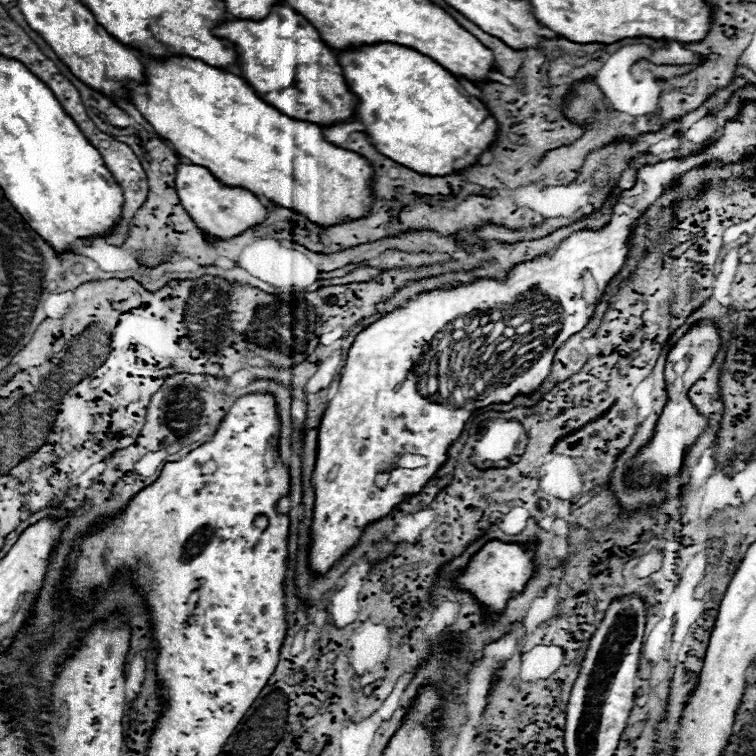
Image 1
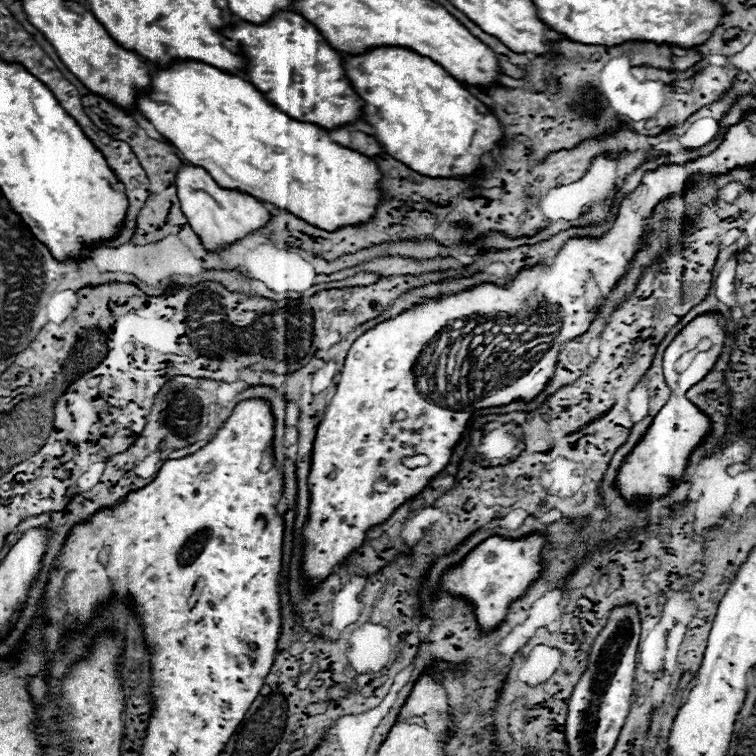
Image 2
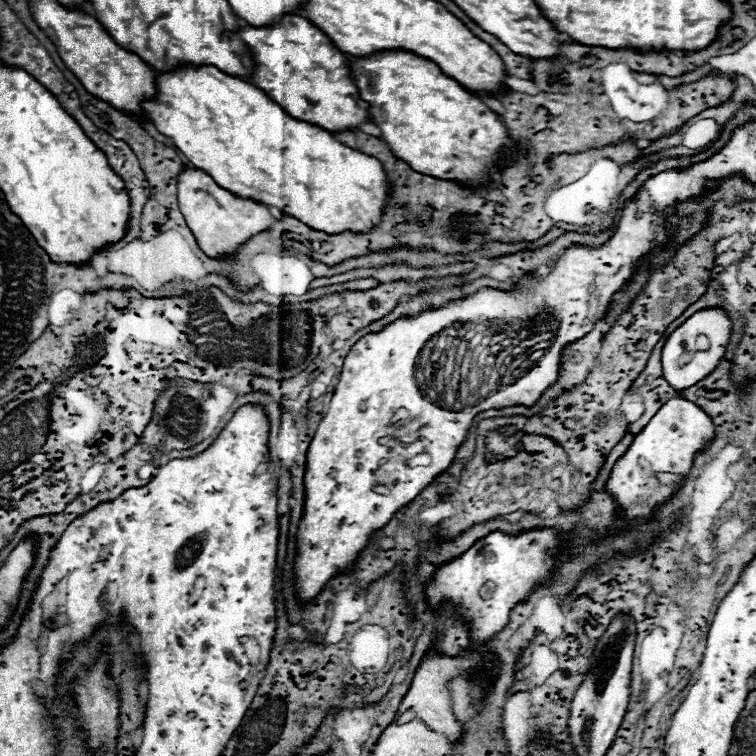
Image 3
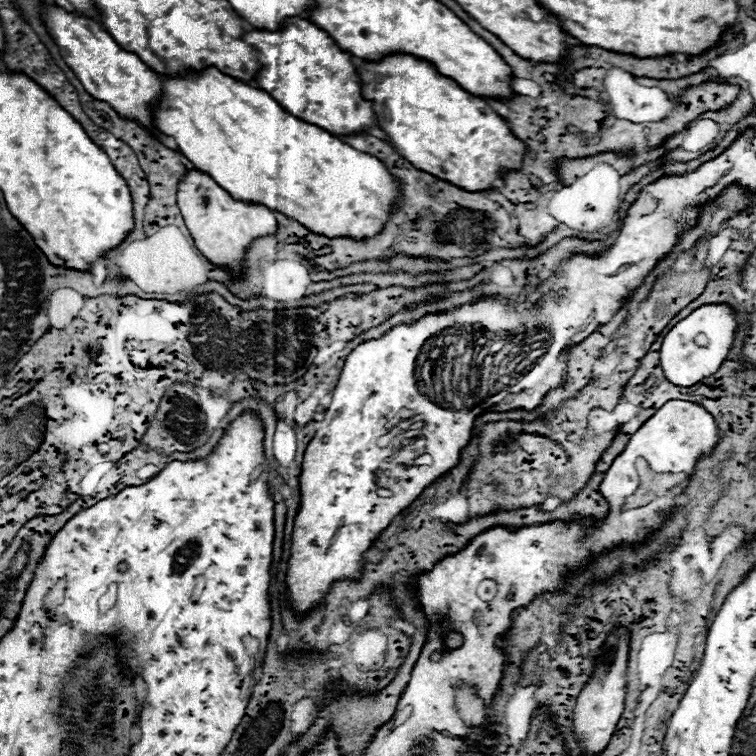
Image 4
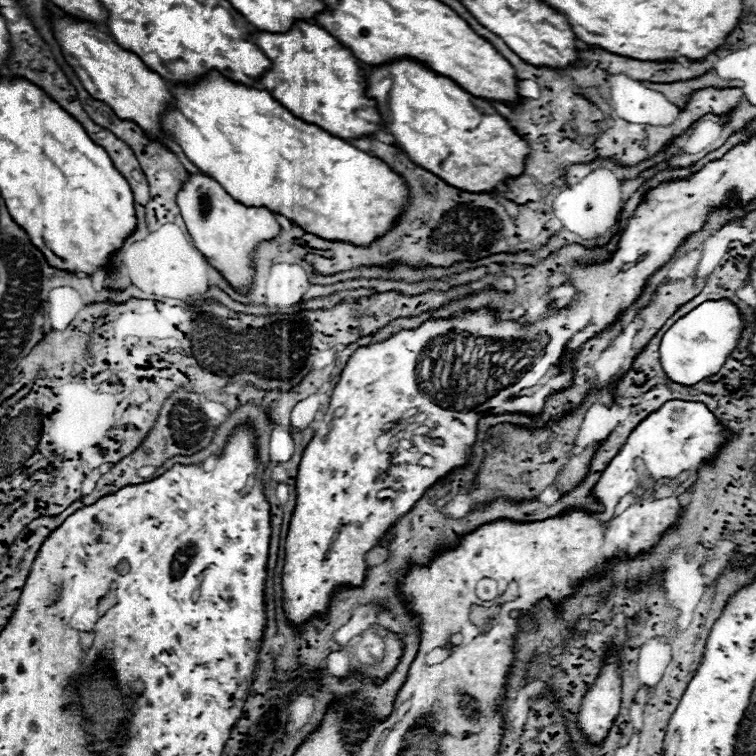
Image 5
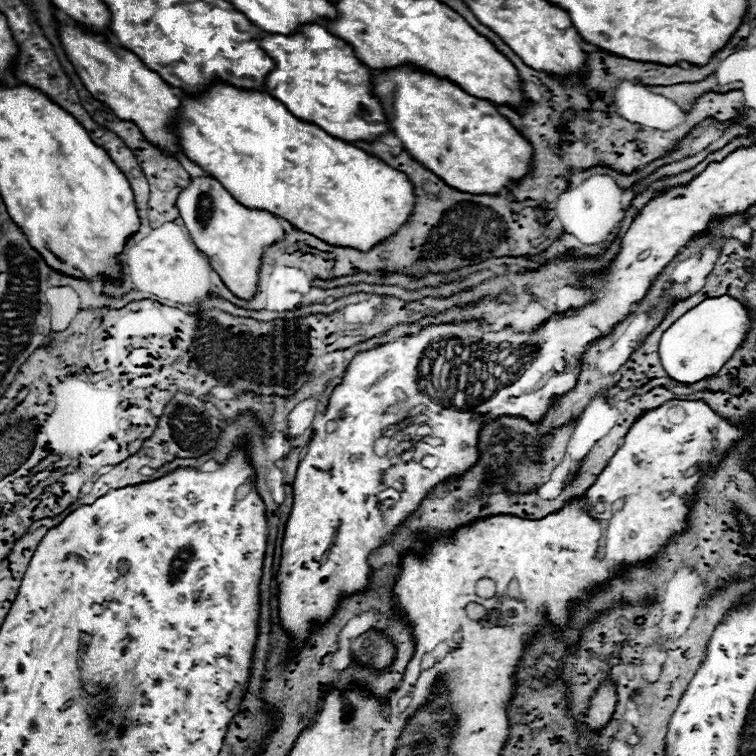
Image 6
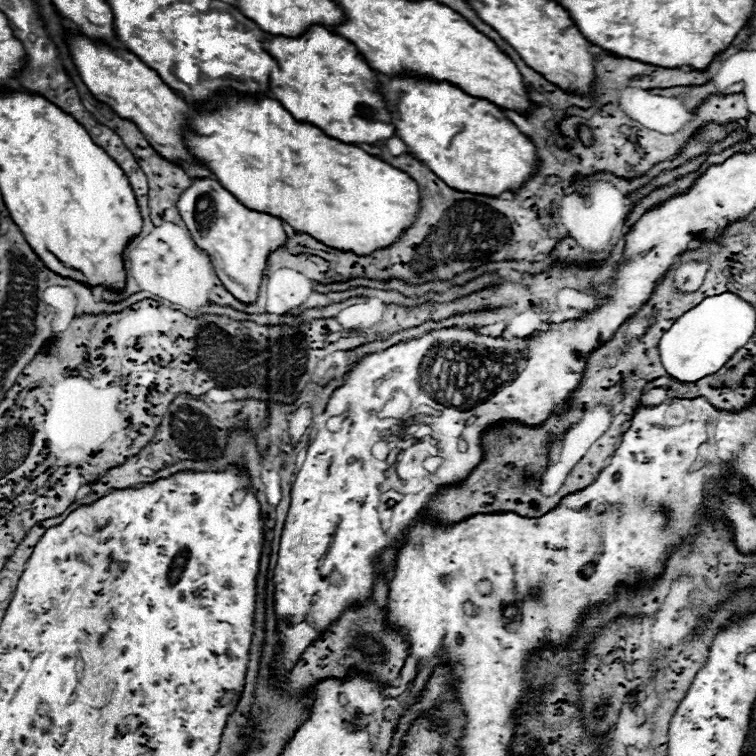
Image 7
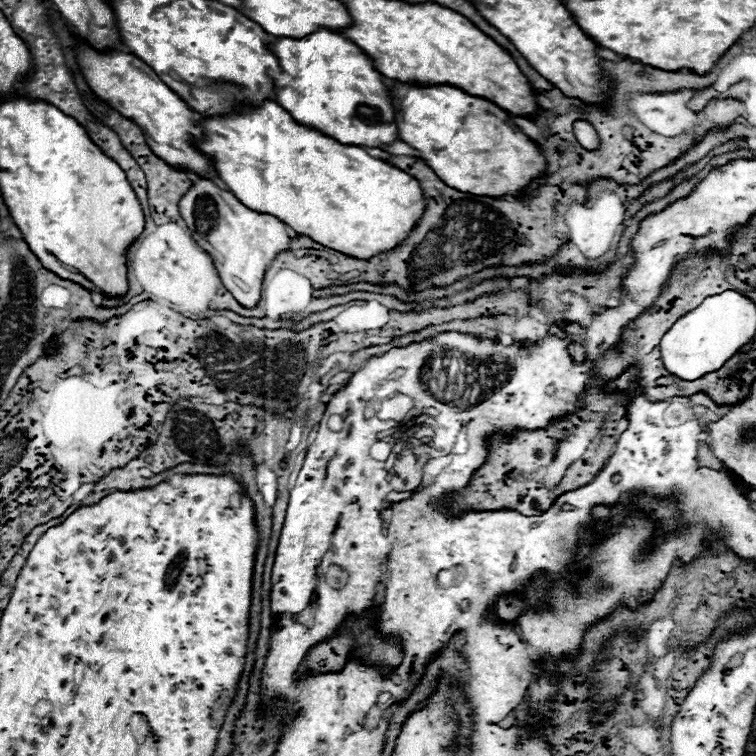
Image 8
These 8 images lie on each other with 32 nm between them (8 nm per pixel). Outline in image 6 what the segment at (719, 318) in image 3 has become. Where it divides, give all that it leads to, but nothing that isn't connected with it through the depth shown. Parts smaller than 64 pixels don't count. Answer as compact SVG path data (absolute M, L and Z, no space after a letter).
M724 294L718 298L706 298L684 316L680 316L660 338L660 362L670 378L690 384L706 376L716 374L732 354L744 344L752 330L752 312L736 298Z

